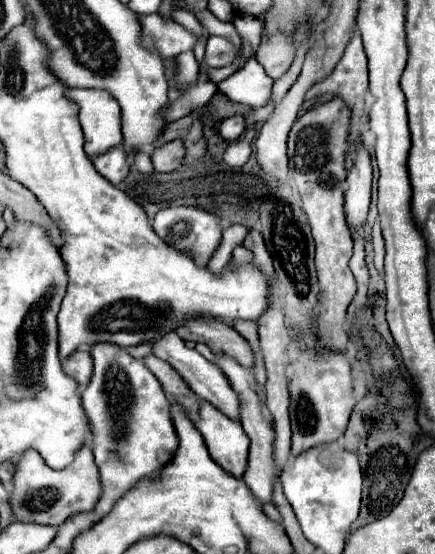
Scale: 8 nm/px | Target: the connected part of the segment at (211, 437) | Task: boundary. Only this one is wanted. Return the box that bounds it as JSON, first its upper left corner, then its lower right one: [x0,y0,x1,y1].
[196,402,248,478]

